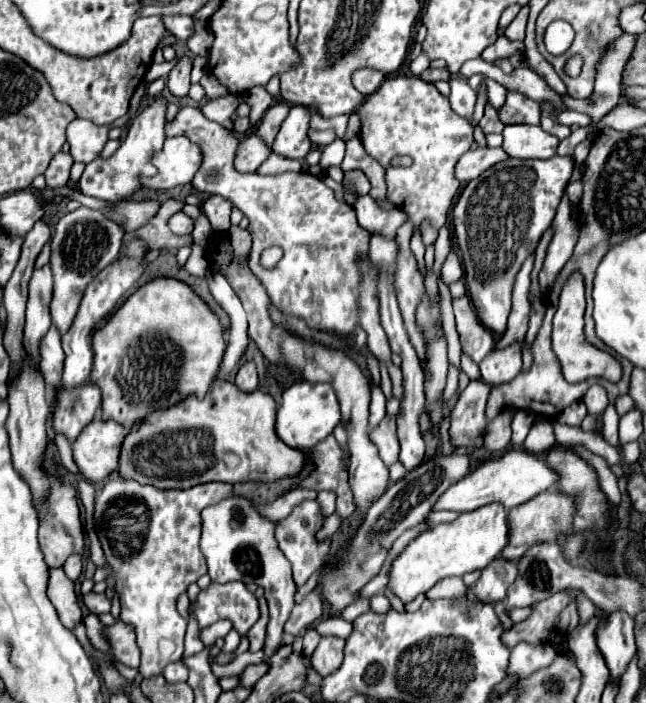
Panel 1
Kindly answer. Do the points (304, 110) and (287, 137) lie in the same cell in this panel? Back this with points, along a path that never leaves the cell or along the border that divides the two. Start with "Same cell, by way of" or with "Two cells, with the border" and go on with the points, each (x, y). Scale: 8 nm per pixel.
Same cell, by way of (292, 124)

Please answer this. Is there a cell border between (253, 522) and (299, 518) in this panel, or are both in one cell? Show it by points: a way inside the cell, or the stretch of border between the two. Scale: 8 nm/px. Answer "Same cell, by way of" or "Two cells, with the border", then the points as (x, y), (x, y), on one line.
Two cells, with the border (275, 522), (275, 538), (278, 542), (280, 551), (286, 556), (286, 559), (288, 559), (288, 561), (290, 562), (294, 583), (297, 585), (297, 588)

